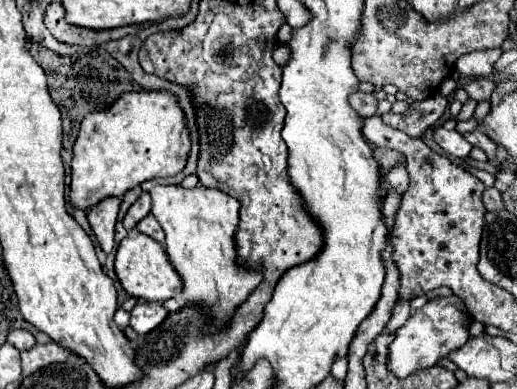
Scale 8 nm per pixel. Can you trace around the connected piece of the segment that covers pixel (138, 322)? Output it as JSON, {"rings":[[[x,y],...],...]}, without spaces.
{"rings":[[[139,300],[131,310],[131,328],[137,334],[147,334],[149,330],[157,328],[169,312],[163,308],[161,302],[147,302]]]}

